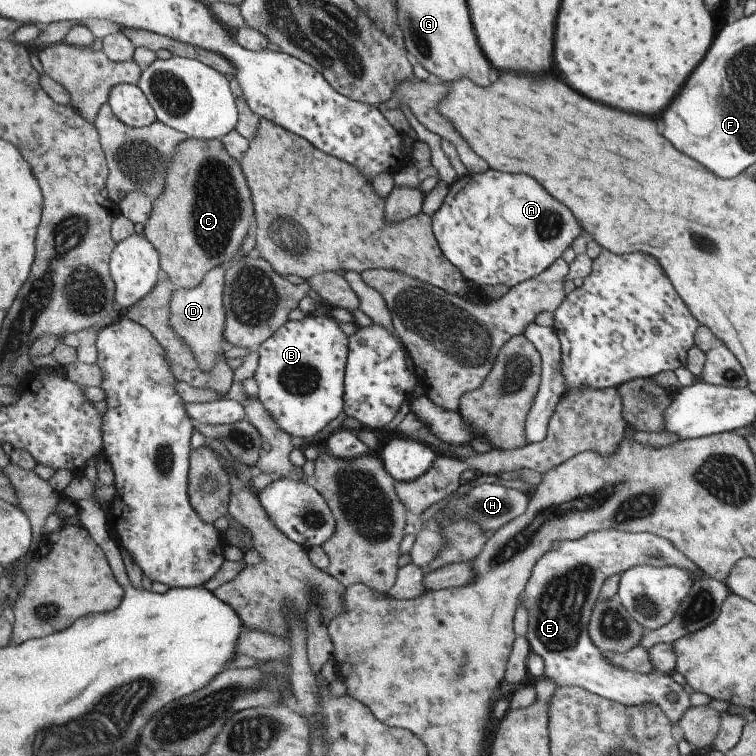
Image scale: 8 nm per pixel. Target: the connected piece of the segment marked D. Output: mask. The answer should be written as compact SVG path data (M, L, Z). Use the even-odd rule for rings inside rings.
M215 266L205 275L203 284L192 289L175 289L171 294L171 326L179 338L193 350L203 370L213 370L219 356L226 356L231 345L225 340L227 316L224 306L225 280L228 266Z

